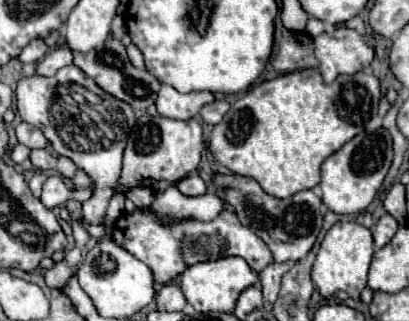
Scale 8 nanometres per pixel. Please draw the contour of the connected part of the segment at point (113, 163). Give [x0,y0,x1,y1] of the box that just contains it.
[16,76,124,224]

